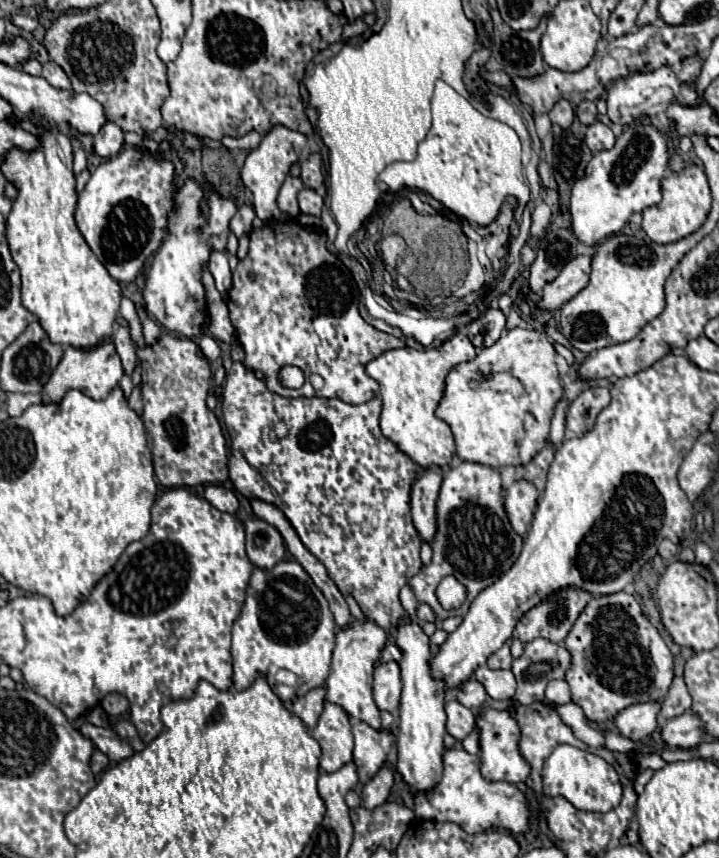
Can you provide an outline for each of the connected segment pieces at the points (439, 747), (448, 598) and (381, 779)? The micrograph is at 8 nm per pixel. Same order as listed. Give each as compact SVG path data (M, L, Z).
M404 623L396 629L396 645L402 651L402 659L398 661L402 671L402 699L400 699L400 717L398 717L398 763L396 771L410 783L412 791L428 791L442 777L442 751L444 751L444 735L446 735L446 713L444 713L444 691L446 685L442 679L436 679L430 671L430 659L434 651L430 647L430 637L424 633L420 623Z
M454 577L442 579L438 585L438 593L442 593L438 595L438 601L446 610L458 609L466 599L466 587Z
M384 763L382 769L376 773L376 777L364 785L362 805L366 809L374 809L374 807L382 805L388 799L392 785L394 785L394 769L388 763Z

